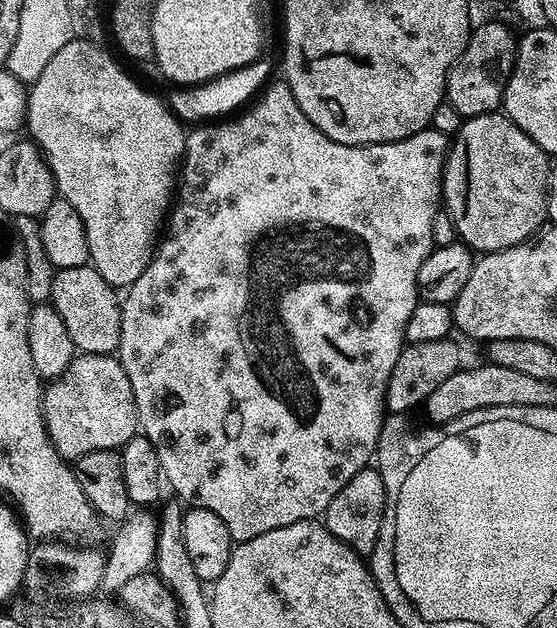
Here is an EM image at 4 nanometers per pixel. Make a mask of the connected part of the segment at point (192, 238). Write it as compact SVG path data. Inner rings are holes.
M283 80L270 81L245 112L242 118L233 116L212 124L194 125L194 130L186 133L179 185L167 218L169 235L156 243L153 259L143 276L128 287L126 298L124 295L121 335L115 351L123 372L127 372L127 380L131 380L140 433L151 440L167 486L178 494L174 495L182 503L215 512L215 516L227 524L234 543L255 540L255 536L263 536L263 532L275 532L275 528L287 528L287 524L324 515L339 488L343 488L355 472L372 463L369 461L377 450L377 441L387 419L385 393L391 380L391 368L395 368L395 360L399 360L407 345L407 320L411 320L411 312L415 312L419 301L419 268L423 268L423 260L427 260L435 248L432 225L443 206L441 176L451 145L448 137L432 128L398 142L370 146L339 144L307 120Z

